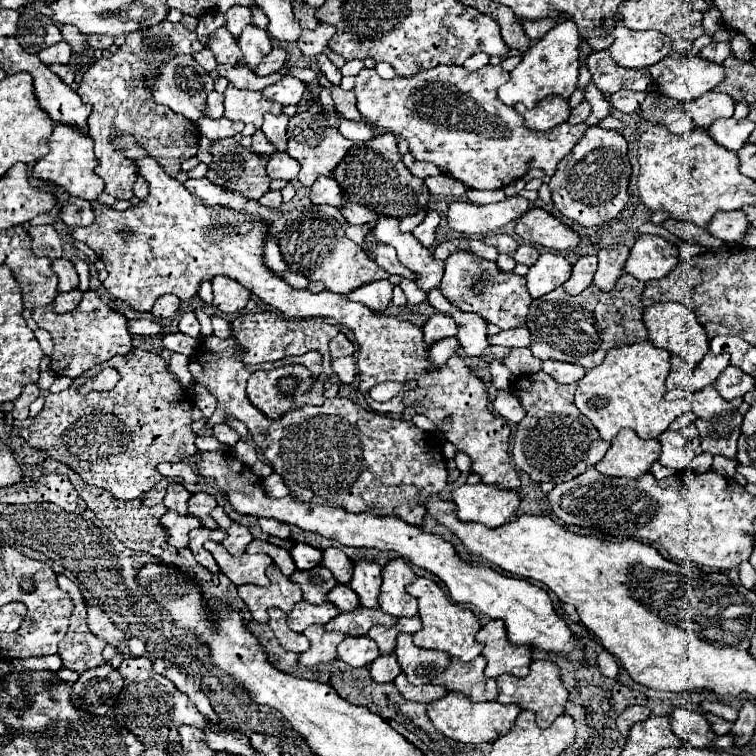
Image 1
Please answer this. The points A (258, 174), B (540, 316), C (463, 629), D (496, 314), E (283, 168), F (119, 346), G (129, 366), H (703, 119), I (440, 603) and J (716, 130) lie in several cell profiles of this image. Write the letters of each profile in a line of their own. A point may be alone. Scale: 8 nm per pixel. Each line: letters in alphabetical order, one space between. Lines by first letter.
A
B
C I
D
E
F
G
H
J

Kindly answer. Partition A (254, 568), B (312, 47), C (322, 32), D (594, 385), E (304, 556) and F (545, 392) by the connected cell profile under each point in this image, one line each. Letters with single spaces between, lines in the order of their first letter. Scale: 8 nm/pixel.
A
B C
D
E
F

